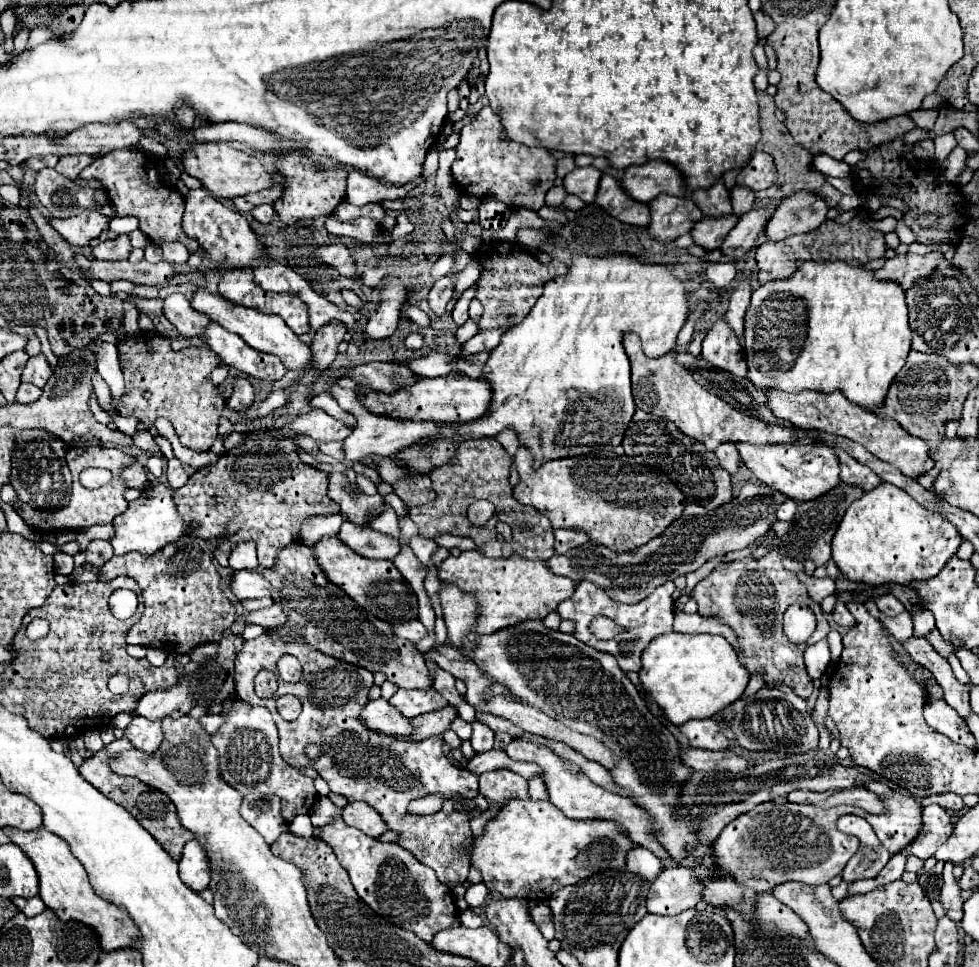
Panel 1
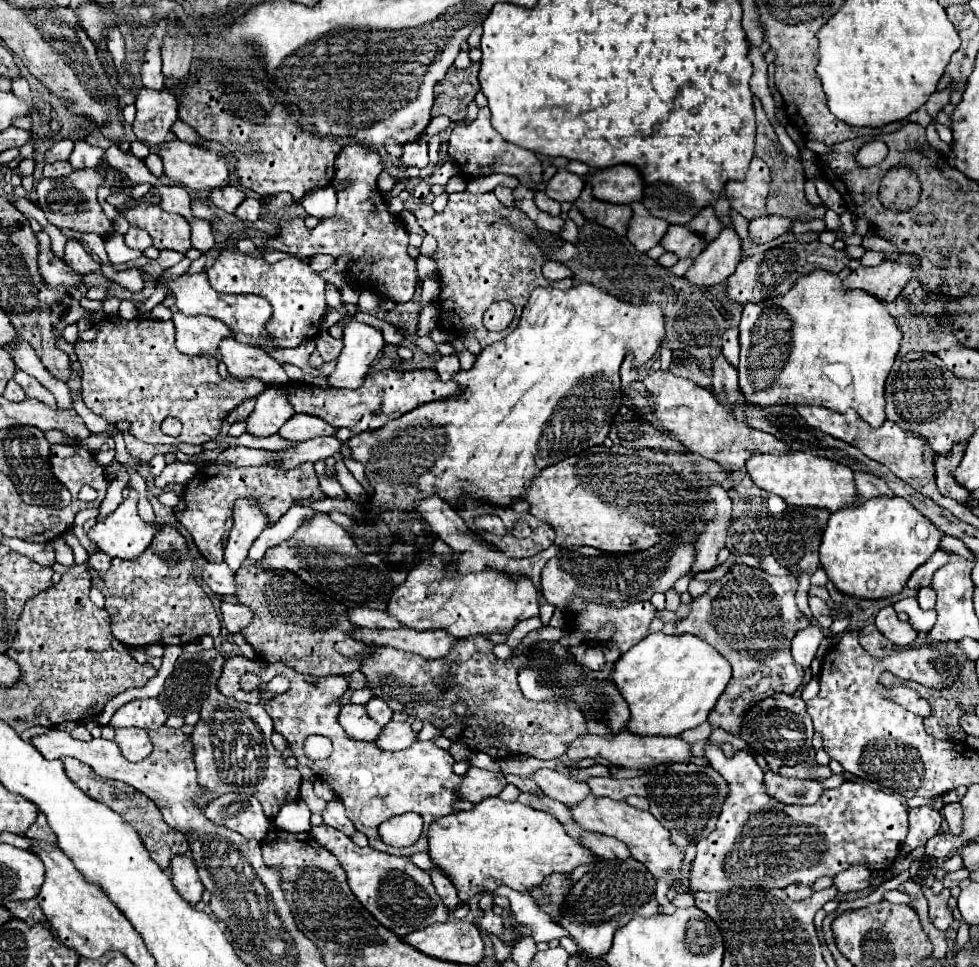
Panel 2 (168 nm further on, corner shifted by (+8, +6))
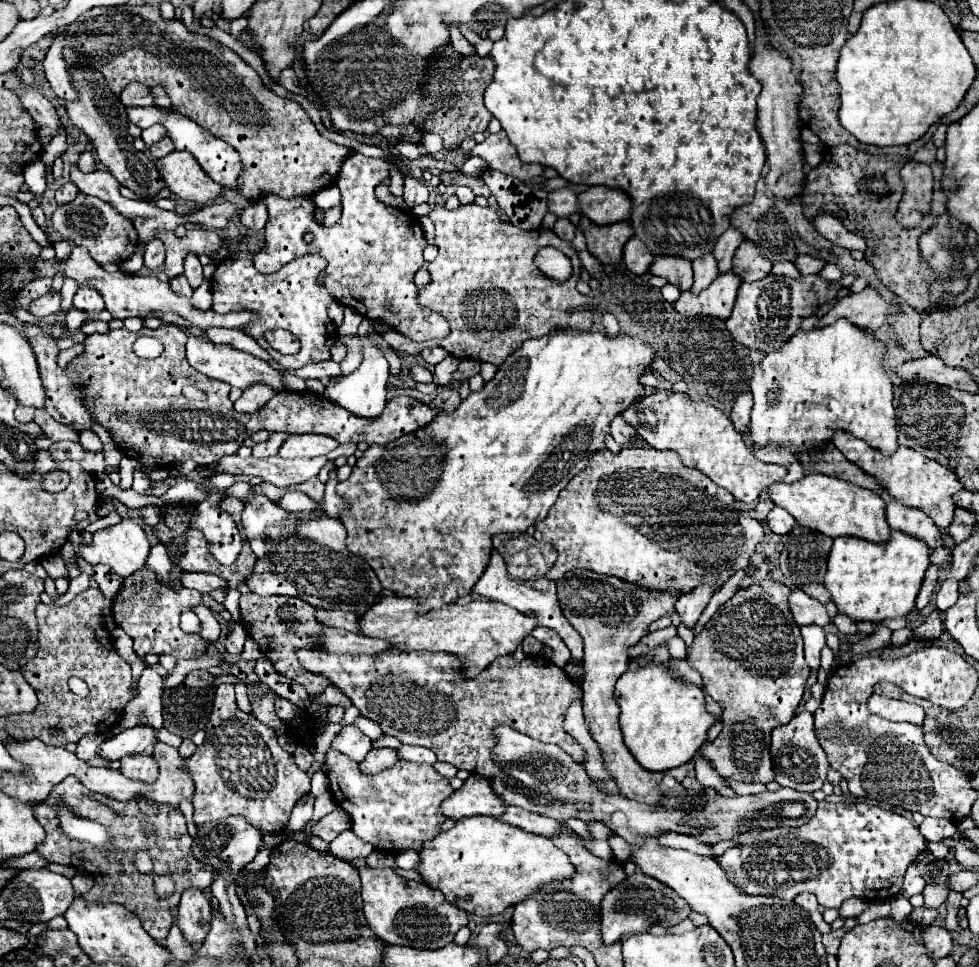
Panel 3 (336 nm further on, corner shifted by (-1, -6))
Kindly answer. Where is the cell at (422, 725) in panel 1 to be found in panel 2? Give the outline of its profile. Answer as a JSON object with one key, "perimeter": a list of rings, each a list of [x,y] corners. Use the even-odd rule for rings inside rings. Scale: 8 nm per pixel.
{"perimeter":[[[391,721],[385,725],[381,737],[377,739],[377,745],[385,751],[401,751],[411,747],[411,743],[417,739],[417,733],[409,723]]]}

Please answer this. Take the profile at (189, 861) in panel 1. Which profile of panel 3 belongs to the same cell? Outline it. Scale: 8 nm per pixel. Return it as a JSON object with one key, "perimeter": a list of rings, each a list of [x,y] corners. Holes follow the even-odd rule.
{"perimeter":[[[194,887],[184,891],[178,905],[176,921],[180,933],[190,945],[198,945],[204,941],[204,937],[210,931],[210,919],[212,919],[212,907],[204,891]]]}

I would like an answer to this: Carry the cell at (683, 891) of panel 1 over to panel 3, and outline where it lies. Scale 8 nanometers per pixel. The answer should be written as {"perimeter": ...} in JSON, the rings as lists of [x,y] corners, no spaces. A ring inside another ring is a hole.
{"perimeter":[[[820,801],[814,817],[802,827],[778,827],[768,831],[754,829],[736,839],[740,845],[716,857],[716,861],[726,871],[728,881],[732,881],[740,891],[748,895],[772,895],[786,901],[792,901],[802,891],[810,891],[818,897],[818,903],[828,909],[840,909],[840,905],[850,897],[884,901],[898,895],[908,865],[918,857],[920,849],[926,847],[926,841],[910,819],[862,801],[856,805]]]}

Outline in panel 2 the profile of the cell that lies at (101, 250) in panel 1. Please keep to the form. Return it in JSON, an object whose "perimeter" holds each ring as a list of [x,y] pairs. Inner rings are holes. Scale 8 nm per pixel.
{"perimeter":[[[131,227],[131,229],[123,235],[123,239],[125,239],[125,245],[127,245],[127,247],[139,249],[139,251],[145,251],[145,249],[151,245],[151,237],[145,235],[145,231],[135,229],[135,227]]]}

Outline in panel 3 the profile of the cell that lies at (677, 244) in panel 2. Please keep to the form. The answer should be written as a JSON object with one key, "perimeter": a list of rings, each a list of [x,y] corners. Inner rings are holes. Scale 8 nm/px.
{"perimeter":[[[654,257],[650,269],[652,275],[664,277],[668,283],[676,285],[680,291],[692,287],[692,263],[678,257]]]}

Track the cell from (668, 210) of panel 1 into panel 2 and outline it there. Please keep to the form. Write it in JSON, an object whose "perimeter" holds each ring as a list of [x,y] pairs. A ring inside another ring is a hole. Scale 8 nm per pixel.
{"perimeter":[[[635,201],[631,205],[631,209],[633,209],[633,219],[629,223],[627,237],[637,247],[637,251],[645,253],[651,247],[659,245],[659,239],[669,229],[669,223],[665,223],[665,219],[657,219],[653,215],[649,215],[649,211],[645,211],[643,203],[639,203],[639,201]]]}

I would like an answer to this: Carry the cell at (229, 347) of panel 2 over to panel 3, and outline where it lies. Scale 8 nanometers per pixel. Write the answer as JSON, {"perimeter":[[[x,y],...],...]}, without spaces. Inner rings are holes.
{"perimeter":[[[254,385],[242,393],[242,397],[234,403],[234,409],[240,413],[254,413],[254,411],[262,409],[272,399],[272,395],[274,395],[274,391],[270,387]]]}

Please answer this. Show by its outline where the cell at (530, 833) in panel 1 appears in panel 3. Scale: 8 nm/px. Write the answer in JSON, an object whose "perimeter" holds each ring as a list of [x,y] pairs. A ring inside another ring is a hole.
{"perimeter":[[[466,817],[454,823],[446,833],[426,841],[416,869],[430,889],[438,889],[446,901],[472,915],[494,917],[556,879],[574,875],[574,865],[548,837],[526,833],[496,817]]]}

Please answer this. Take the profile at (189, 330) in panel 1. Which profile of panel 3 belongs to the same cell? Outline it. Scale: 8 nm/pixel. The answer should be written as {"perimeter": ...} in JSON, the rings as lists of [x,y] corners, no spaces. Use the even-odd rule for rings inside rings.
{"perimeter":[[[190,335],[190,337],[188,337],[188,343],[186,343],[186,355],[188,355],[188,363],[190,363],[196,371],[208,375],[210,379],[218,379],[218,381],[224,381],[224,383],[228,383],[228,385],[232,385],[232,387],[238,387],[238,389],[242,389],[242,391],[244,391],[246,387],[254,385],[254,383],[264,383],[264,385],[268,385],[268,387],[274,387],[276,393],[292,391],[292,389],[288,389],[288,387],[282,383],[280,373],[278,373],[276,369],[272,369],[270,363],[266,363],[266,361],[262,361],[262,359],[258,359],[258,357],[252,357],[252,355],[244,353],[244,351],[238,351],[238,349],[234,349],[234,347],[230,347],[230,345],[216,345],[216,343],[202,341],[202,339]]]}

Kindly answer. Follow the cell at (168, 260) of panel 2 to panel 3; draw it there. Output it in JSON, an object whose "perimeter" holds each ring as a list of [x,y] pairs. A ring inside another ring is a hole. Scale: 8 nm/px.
{"perimeter":[[[184,275],[174,277],[174,279],[170,281],[170,287],[172,287],[178,295],[182,295],[182,297],[192,297],[192,287],[188,285],[188,281],[186,281]]]}

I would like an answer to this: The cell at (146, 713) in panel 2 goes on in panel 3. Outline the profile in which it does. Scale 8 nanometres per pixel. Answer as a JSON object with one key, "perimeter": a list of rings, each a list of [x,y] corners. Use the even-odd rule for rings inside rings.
{"perimeter":[[[136,725],[112,739],[106,739],[98,747],[98,757],[102,757],[104,761],[116,761],[126,755],[152,755],[154,741],[156,741],[154,727]]]}

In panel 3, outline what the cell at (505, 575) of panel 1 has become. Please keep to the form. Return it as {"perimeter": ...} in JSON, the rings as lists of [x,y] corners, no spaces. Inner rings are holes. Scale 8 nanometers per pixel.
{"perimeter":[[[384,597],[360,617],[358,623],[362,623],[362,635],[382,637],[400,653],[452,653],[462,661],[464,675],[474,677],[482,669],[486,669],[496,657],[514,653],[518,643],[536,627],[536,619],[498,601],[472,601],[468,605],[450,603],[448,607],[432,609],[428,613],[416,613],[416,607],[416,601],[408,597]]]}

